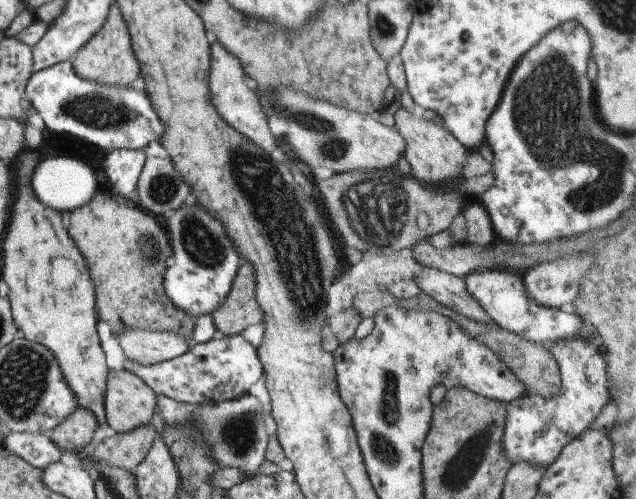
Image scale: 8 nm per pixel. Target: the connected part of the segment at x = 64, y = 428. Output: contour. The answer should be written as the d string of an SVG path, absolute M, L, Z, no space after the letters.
M79 407L67 420L50 431L51 440L61 451L71 451L81 456L91 443L98 428L98 419L90 409Z

